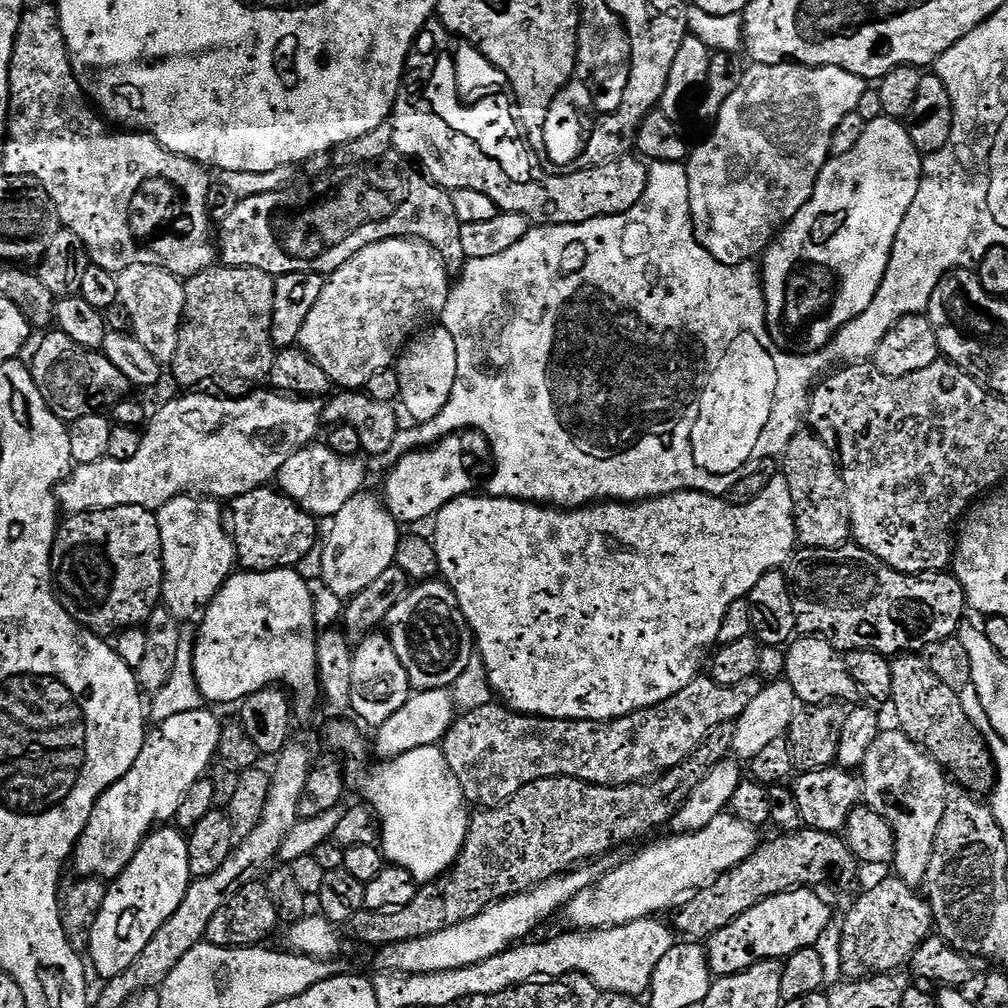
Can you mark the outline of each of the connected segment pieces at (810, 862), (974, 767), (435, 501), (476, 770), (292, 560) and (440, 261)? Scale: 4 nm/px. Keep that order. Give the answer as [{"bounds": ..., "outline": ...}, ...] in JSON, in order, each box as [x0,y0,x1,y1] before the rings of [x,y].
[{"bounds":[675,826,858,938],"outline":[[[804,826],[781,836],[781,840],[761,843],[753,856],[730,869],[711,888],[696,893],[689,904],[675,913],[675,931],[685,932],[688,938],[707,938],[733,924],[746,910],[758,906],[758,902],[766,902],[766,898],[803,887],[816,890],[827,880],[833,880],[840,888],[855,882],[858,861],[839,835]]]},{"bounds":[890,654,994,789],"outline":[[[897,654],[891,657],[890,678],[890,705],[896,711],[899,731],[906,733],[937,757],[944,756],[947,752],[956,752],[956,760],[961,764],[960,780],[968,787],[965,789],[988,788],[994,780],[993,760],[984,740],[972,740],[974,729],[960,705],[957,689],[938,682],[920,654]]]},{"bounds":[383,430,492,525],"outline":[[[465,430],[444,437],[425,450],[412,450],[399,457],[384,484],[383,499],[393,518],[401,525],[431,521],[441,510],[449,507],[459,496],[476,488],[476,479],[487,473],[492,460],[488,439],[481,432]]]},{"bounds":[442,678,754,810],"outline":[[[697,678],[682,690],[678,690],[678,694],[666,698],[666,702],[658,702],[649,708],[632,712],[629,716],[607,722],[541,720],[539,717],[513,712],[511,708],[493,702],[477,712],[465,715],[465,720],[457,719],[444,736],[442,751],[450,770],[454,770],[454,778],[458,778],[462,786],[465,800],[480,810],[500,808],[509,800],[513,800],[526,786],[551,776],[569,776],[586,784],[620,788],[624,784],[647,781],[678,766],[678,762],[685,760],[713,730],[731,725],[744,713],[754,695],[752,686],[749,681],[743,680],[738,682],[738,686],[724,688],[710,678]]]},{"bounds":[235,498,317,572],"outline":[[[287,498],[256,512],[248,520],[241,536],[235,537],[236,554],[241,565],[250,572],[275,572],[277,568],[292,568],[313,555],[317,521]]]},{"bounds":[299,238,450,390],"outline":[[[401,238],[399,240],[383,240],[377,244],[366,246],[357,256],[350,258],[350,262],[346,262],[346,266],[339,268],[337,272],[333,272],[327,277],[322,294],[317,298],[315,306],[310,310],[310,314],[306,318],[306,322],[300,331],[299,347],[308,353],[310,359],[315,364],[322,366],[322,370],[326,370],[326,374],[332,380],[333,385],[340,390],[364,390],[367,389],[370,378],[374,378],[374,374],[379,372],[387,372],[393,367],[392,364],[396,360],[396,355],[404,348],[404,343],[423,326],[427,320],[432,320],[443,313],[446,302],[450,295],[450,273],[444,266],[444,259],[433,250],[425,240],[413,240],[411,238]]]}]

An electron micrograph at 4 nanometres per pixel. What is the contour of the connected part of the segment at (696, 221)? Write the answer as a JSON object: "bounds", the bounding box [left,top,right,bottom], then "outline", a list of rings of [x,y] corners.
{"bounds":[686,64,866,264],"outline":[[[756,64],[745,71],[738,90],[726,98],[714,121],[716,129],[713,130],[712,137],[705,144],[700,144],[697,148],[695,145],[691,149],[686,167],[690,182],[692,230],[696,241],[718,262],[743,264],[755,261],[772,243],[780,229],[806,204],[812,196],[818,174],[830,159],[830,138],[834,134],[834,126],[838,126],[846,114],[856,111],[858,100],[866,87],[866,81],[861,76],[834,66],[814,68],[814,74],[808,76],[808,82],[812,80],[820,98],[820,104],[814,106],[818,106],[820,114],[824,114],[818,126],[776,126],[776,120],[750,120],[740,122],[738,126],[738,112],[744,112],[746,106],[764,102],[778,86],[778,64]]]}

